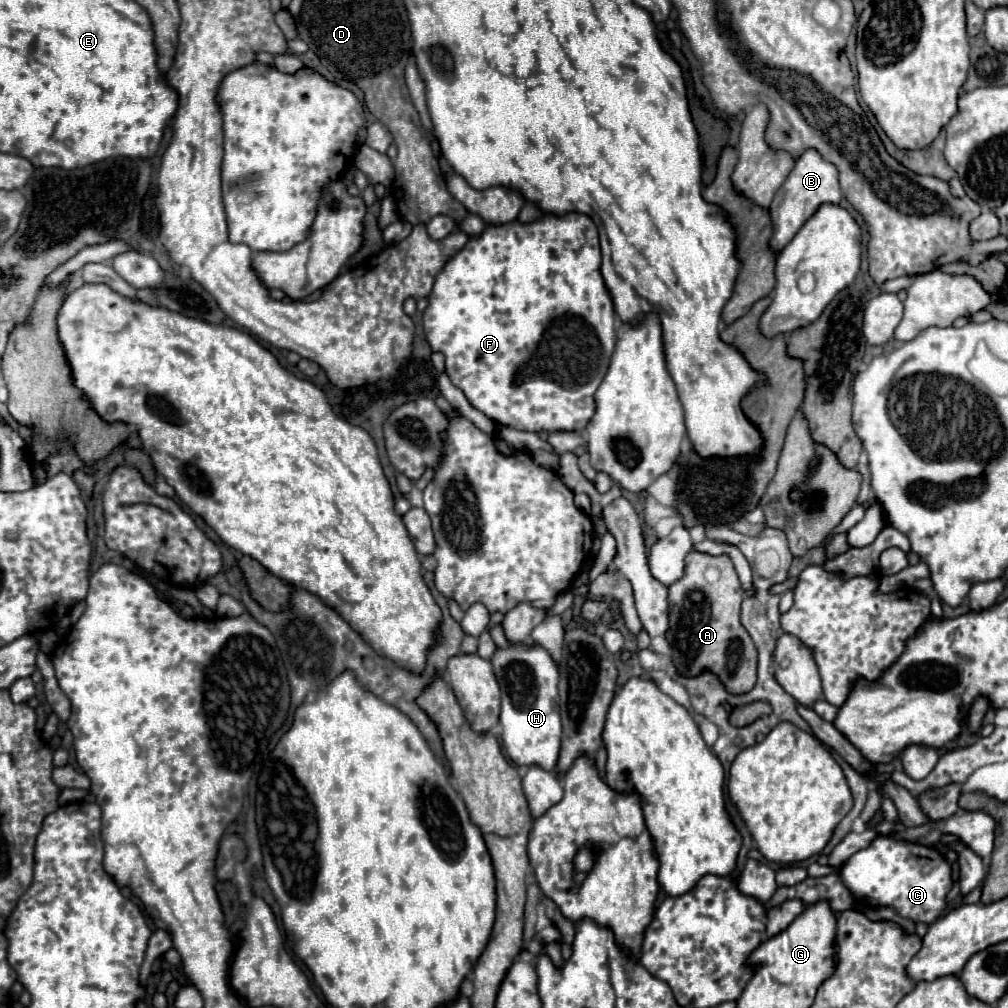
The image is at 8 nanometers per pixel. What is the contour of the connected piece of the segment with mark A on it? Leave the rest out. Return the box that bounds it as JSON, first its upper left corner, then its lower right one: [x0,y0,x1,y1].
[667,552,757,694]

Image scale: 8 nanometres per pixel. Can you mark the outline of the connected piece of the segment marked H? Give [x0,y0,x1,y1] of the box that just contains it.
[491,644,561,772]

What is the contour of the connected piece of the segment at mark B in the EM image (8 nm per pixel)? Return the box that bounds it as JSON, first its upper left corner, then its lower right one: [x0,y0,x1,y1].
[769,148,843,252]

